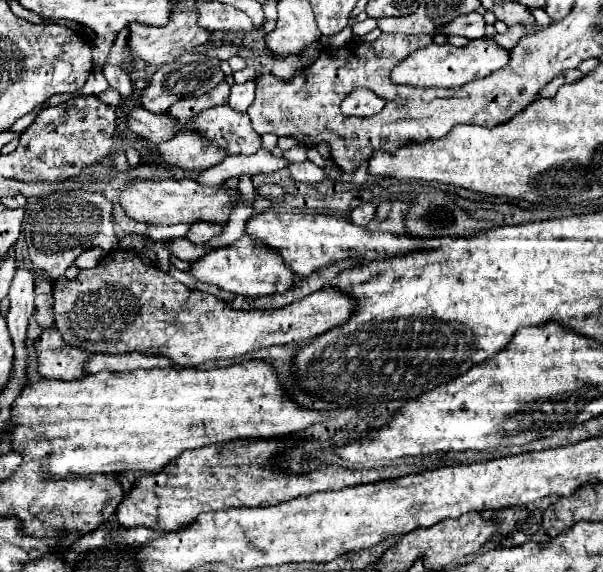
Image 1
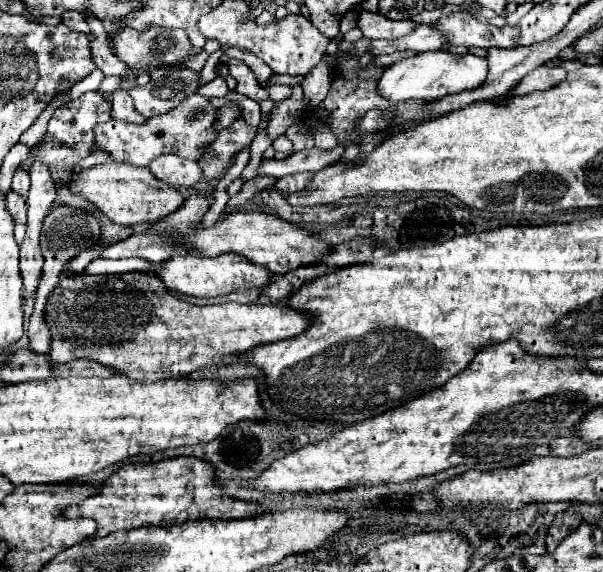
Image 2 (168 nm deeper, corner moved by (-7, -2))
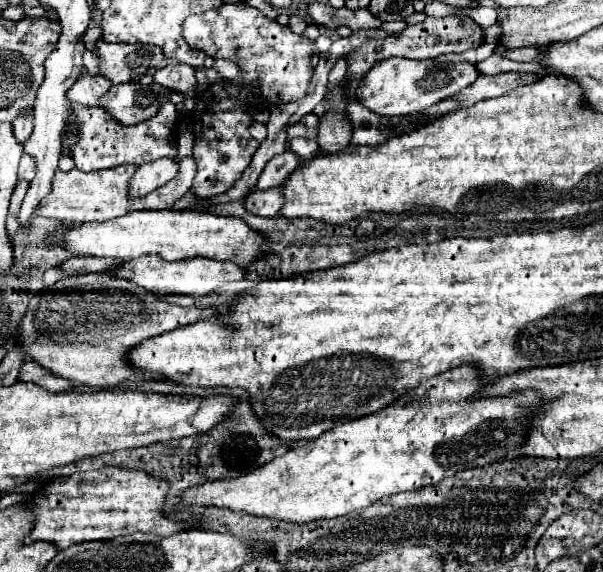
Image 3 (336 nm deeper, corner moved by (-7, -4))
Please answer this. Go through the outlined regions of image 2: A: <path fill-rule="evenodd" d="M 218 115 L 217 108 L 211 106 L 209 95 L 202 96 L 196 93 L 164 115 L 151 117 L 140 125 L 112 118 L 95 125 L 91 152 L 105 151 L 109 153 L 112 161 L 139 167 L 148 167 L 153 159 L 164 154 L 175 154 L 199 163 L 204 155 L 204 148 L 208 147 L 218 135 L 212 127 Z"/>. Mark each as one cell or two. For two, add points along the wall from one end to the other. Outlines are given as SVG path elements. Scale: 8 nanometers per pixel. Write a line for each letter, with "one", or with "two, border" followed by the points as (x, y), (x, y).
A: one

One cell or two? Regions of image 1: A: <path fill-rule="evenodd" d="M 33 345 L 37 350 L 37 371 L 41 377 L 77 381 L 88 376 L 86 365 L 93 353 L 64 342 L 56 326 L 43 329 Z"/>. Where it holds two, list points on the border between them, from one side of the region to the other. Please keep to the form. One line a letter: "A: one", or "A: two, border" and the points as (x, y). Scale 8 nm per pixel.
A: one

